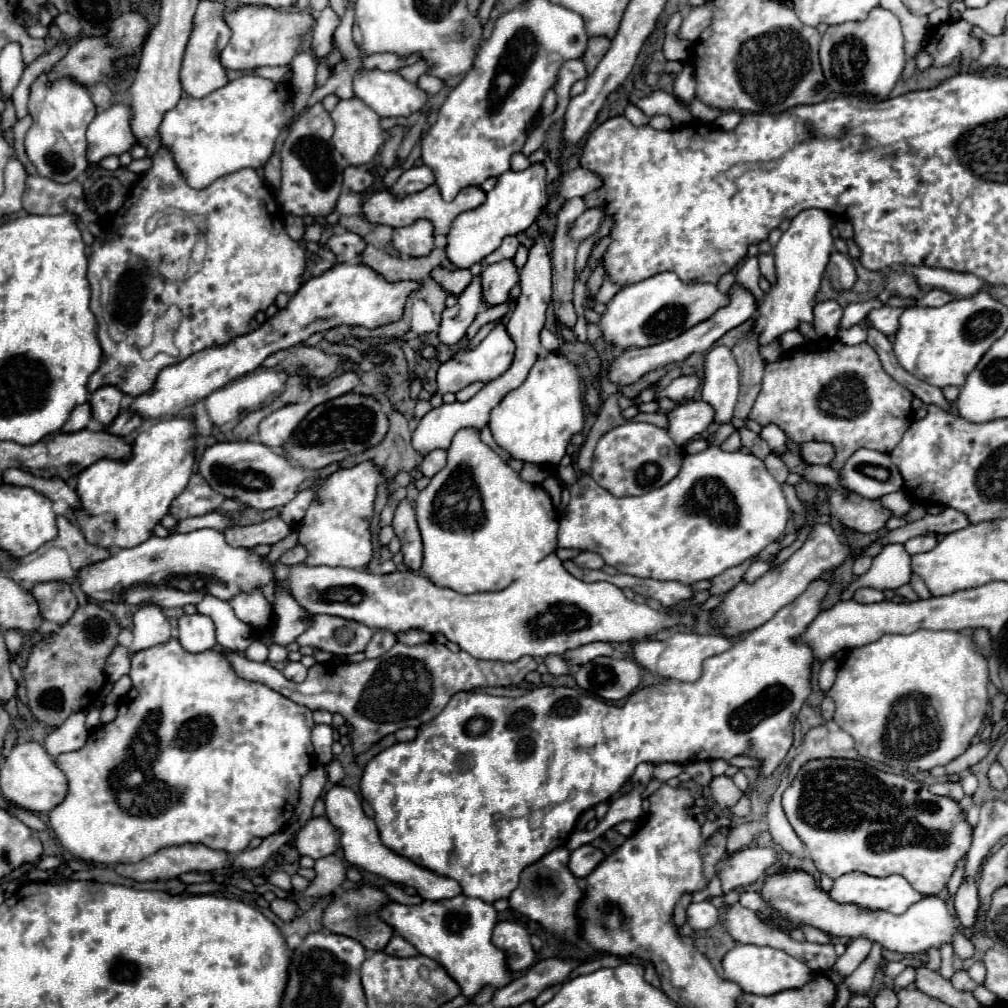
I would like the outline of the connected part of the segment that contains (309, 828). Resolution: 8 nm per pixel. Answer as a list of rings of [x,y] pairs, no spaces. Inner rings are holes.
[[[311,818],[295,836],[293,846],[297,848],[299,856],[311,856],[313,860],[329,856],[339,846],[339,834],[329,824],[327,818]]]

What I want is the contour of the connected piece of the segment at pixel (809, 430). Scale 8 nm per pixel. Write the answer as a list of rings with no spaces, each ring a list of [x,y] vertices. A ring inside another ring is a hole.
[[[823,338],[817,342],[807,342],[805,346],[765,366],[763,386],[751,408],[749,418],[759,422],[761,426],[767,424],[779,426],[787,434],[787,438],[791,438],[791,442],[795,444],[803,444],[811,440],[831,444],[835,448],[835,458],[831,460],[829,466],[839,474],[847,458],[859,448],[869,448],[889,454],[911,426],[913,420],[911,402],[913,402],[913,394],[883,370],[877,352],[867,342],[861,342],[857,346],[847,346],[837,338],[833,340]]]

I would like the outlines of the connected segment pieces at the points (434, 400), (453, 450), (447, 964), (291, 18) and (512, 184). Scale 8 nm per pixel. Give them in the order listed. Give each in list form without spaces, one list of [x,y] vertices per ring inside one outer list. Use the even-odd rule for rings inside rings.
[[[497,322],[495,328],[487,334],[487,338],[475,350],[459,350],[453,356],[453,360],[441,364],[441,368],[437,372],[438,390],[430,399],[432,407],[436,408],[443,404],[442,396],[445,392],[459,392],[459,390],[463,390],[465,386],[477,382],[477,380],[483,380],[483,382],[495,380],[497,376],[507,372],[507,368],[513,362],[513,356],[515,356],[515,342],[509,336],[505,324]]]
[[[465,428],[455,434],[447,450],[447,466],[419,492],[415,510],[423,538],[423,568],[419,572],[431,582],[463,594],[503,590],[515,580],[515,576],[505,576],[507,564],[527,556],[547,556],[557,548],[559,514],[551,504],[549,494],[537,484],[523,482],[497,452],[479,440],[479,430]]]
[[[463,894],[451,900],[423,902],[419,906],[405,906],[395,902],[391,904],[391,908],[387,908],[387,924],[391,924],[397,934],[411,942],[419,950],[419,954],[439,962],[447,970],[447,974],[461,986],[461,994],[467,1000],[473,1000],[485,986],[503,988],[513,980],[513,972],[507,966],[505,952],[491,944],[495,918],[497,910],[493,908],[493,904],[479,898],[467,898]]]
[[[243,6],[237,12],[227,12],[227,24],[231,24],[233,36],[229,40],[229,46],[221,52],[221,64],[227,70],[251,72],[261,66],[289,66],[297,52],[299,38],[313,24],[313,16],[307,12],[289,14],[275,8]]]
[[[535,164],[529,166],[523,172],[505,172],[499,176],[495,188],[487,192],[487,200],[467,212],[461,212],[447,234],[447,246],[445,254],[449,262],[455,268],[471,268],[475,262],[481,262],[487,254],[491,254],[495,248],[499,248],[501,240],[509,234],[519,234],[527,230],[539,210],[547,204],[547,192],[545,192],[545,166]]]

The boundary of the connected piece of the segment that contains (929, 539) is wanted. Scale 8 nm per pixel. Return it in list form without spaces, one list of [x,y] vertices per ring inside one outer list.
[[[926,534],[916,536],[908,540],[904,546],[909,554],[917,554],[917,552],[927,552],[932,550],[933,546],[937,545],[937,536],[933,534]]]

